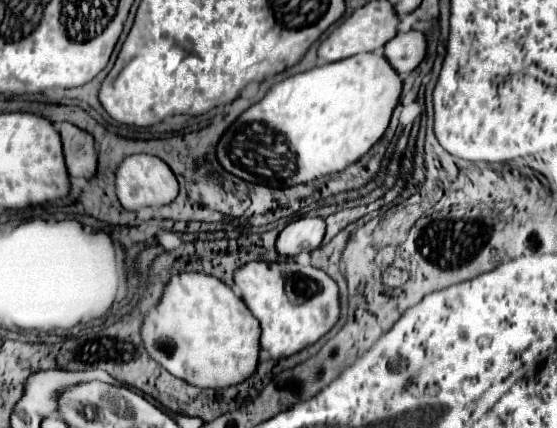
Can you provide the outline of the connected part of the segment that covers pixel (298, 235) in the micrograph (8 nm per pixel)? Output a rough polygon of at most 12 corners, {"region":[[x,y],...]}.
{"region":[[322,218],[290,222],[276,238],[280,256],[318,248],[324,238]]}

